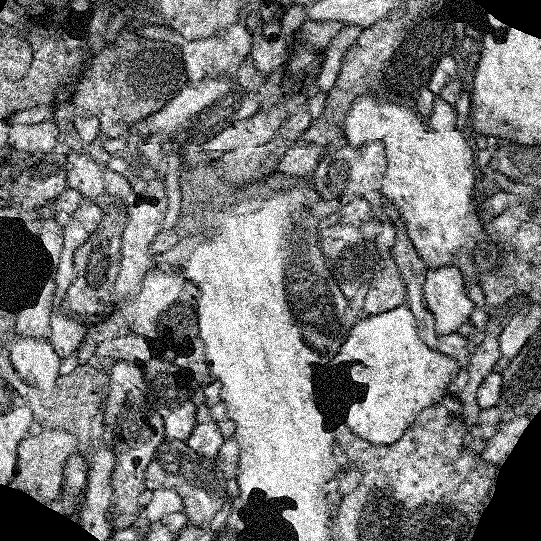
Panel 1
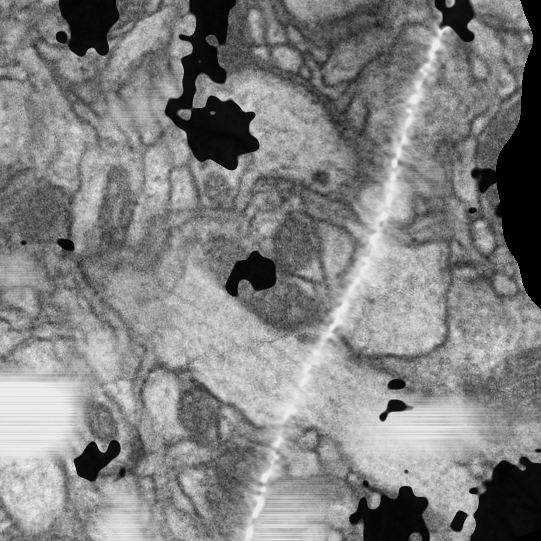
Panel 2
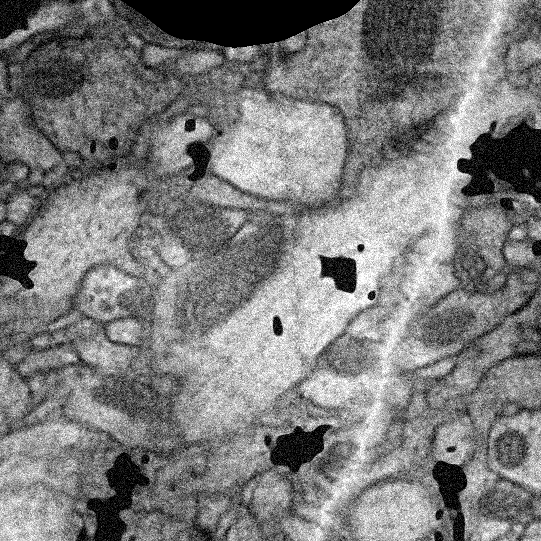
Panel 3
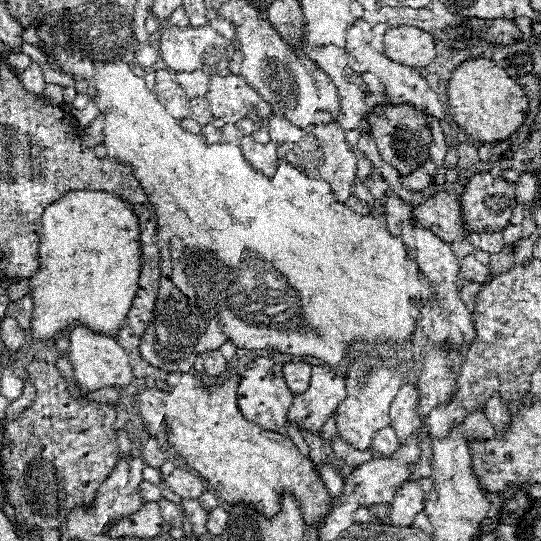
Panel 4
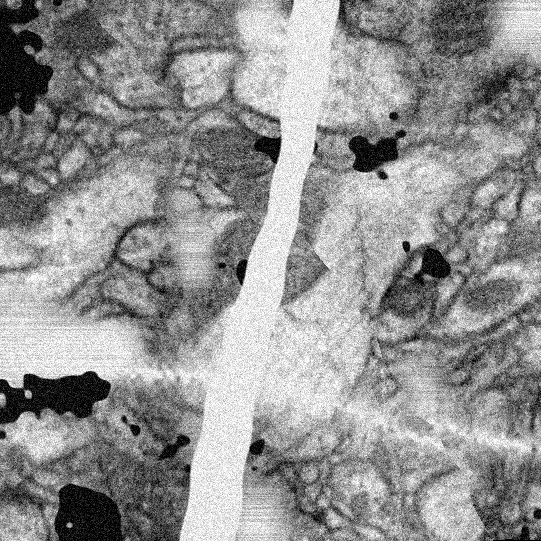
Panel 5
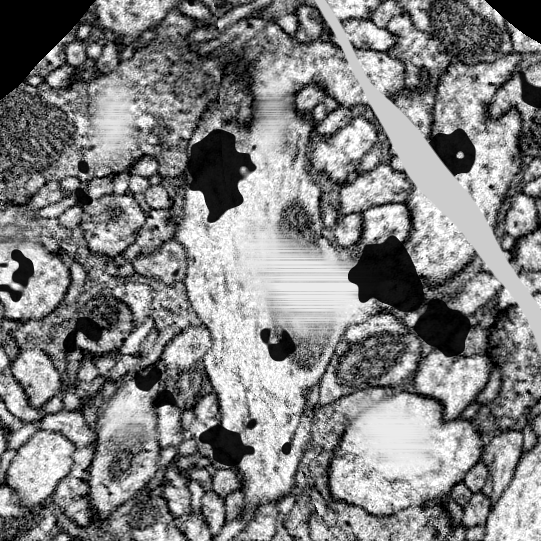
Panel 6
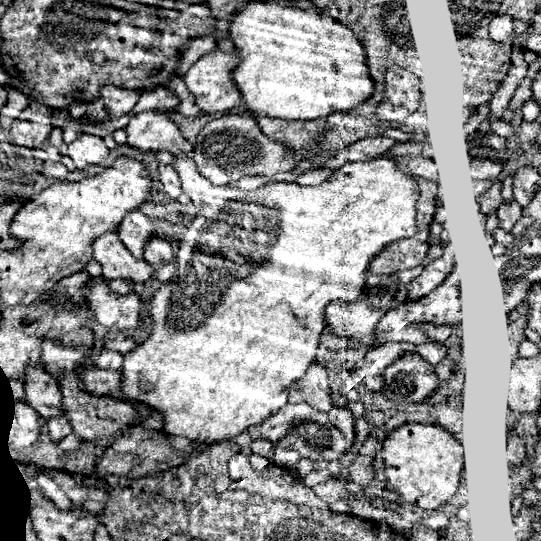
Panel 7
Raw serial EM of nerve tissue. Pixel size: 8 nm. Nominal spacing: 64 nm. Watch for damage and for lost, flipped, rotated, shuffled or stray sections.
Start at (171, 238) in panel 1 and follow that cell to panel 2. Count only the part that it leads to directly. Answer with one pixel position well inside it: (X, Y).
(130, 364)

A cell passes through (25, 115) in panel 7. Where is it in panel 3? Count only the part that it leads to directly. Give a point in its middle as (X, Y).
(3, 192)

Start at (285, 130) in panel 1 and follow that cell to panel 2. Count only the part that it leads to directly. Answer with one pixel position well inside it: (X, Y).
(181, 153)

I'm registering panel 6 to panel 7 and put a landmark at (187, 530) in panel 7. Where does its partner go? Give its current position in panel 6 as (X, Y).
(130, 60)

